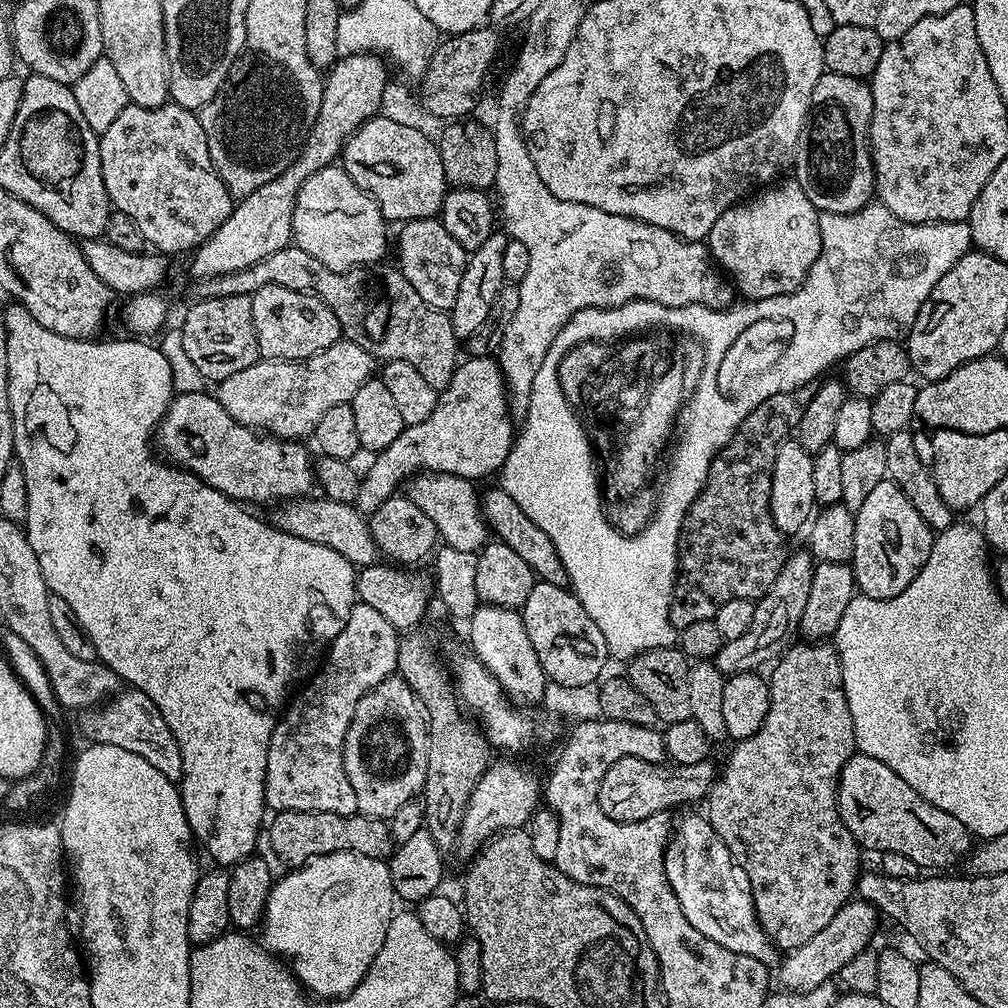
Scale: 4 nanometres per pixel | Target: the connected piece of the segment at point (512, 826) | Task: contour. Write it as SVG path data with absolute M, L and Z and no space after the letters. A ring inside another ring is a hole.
M500 758L497 762L489 763L488 769L482 774L480 781L470 794L470 802L464 811L464 817L460 823L460 835L458 837L459 851L468 852L467 854L475 854L492 839L493 836L501 832L510 832L520 830L527 825L528 819L532 817L532 813L536 811L542 800L542 780L536 777L528 768L523 768L520 764L515 764L515 759Z

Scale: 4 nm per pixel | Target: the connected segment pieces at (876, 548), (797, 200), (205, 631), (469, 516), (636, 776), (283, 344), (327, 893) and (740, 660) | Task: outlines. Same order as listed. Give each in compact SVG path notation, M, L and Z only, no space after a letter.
M887 478L874 486L854 515L854 554L850 563L852 573L856 575L857 589L863 595L879 600L902 594L902 590L918 578L922 566L926 566L930 558L934 539L932 527L918 510L914 510L914 502L910 502L899 486Z
M795 179L780 183L765 187L761 196L753 195L747 202L727 208L706 238L713 261L727 273L739 295L741 292L749 301L798 290L822 250L820 213Z
M15 302L9 305L9 308L2 312L2 319L6 322L6 366L10 414L14 418L14 460L20 465L26 478L28 491L26 518L22 521L22 527L28 533L30 546L34 546L38 566L42 566L42 578L46 578L49 593L63 598L69 604L70 610L74 610L82 630L88 635L90 642L94 642L99 663L107 666L115 676L119 676L125 685L146 694L146 698L150 698L150 702L158 706L162 718L166 718L166 726L170 726L170 734L174 734L174 742L178 742L182 750L184 776L179 780L178 787L186 822L190 826L195 843L199 847L201 844L208 851L212 862L217 865L237 864L239 860L255 853L256 839L262 835L264 812L266 813L266 754L274 726L290 696L288 687L299 676L308 678L313 675L318 657L340 633L342 626L346 626L346 618L350 618L350 610L358 602L357 569L346 558L342 558L338 550L330 550L330 546L318 546L318 542L306 542L306 538L286 534L272 527L267 519L259 520L258 517L251 516L248 513L251 511L243 503L206 486L206 482L202 482L194 473L187 472L185 468L177 468L175 464L163 459L160 461L148 456L154 452L150 441L153 439L156 425L164 417L164 411L174 395L170 362L166 362L166 354L155 343L148 344L152 342L144 338L66 338L62 334L54 334L54 330L46 330L46 326L42 326L42 322L38 322L38 318L34 318L34 314L26 310L26 306Z
M421 472L407 481L406 495L410 502L414 502L414 506L418 506L422 510L422 514L426 514L426 518L430 518L430 522L434 522L436 535L445 545L479 553L489 543L490 533L488 523L484 520L482 496L479 491L476 493L476 488L477 485L473 481L461 476L441 472Z
M622 758L606 770L606 778L602 778L600 783L600 805L602 810L610 817L623 824L629 824L635 820L645 820L651 816L659 816L667 813L667 808L676 808L679 804L692 804L695 800L703 801L707 797L708 791L718 779L717 765L712 765L711 759L702 762L694 762L694 766L678 764L673 766L671 763L655 764L646 762L642 758Z
M262 286L257 292L252 293L252 318L254 334L258 340L258 350L261 357L266 360L305 360L330 345L336 344L342 338L338 318L334 318L334 310L325 300L318 299L311 292L290 290L286 286Z
M335 852L315 856L285 872L288 873L281 880L279 877L268 892L262 923L258 928L259 939L273 956L284 961L292 975L300 981L301 988L313 997L321 996L324 1002L338 1000L359 986L378 950L382 950L386 942L394 915L390 870L385 861L366 854Z
M791 551L784 568L774 578L774 586L766 590L762 599L755 601L754 618L750 618L750 630L742 638L727 641L715 658L715 666L725 677L737 676L743 672L756 672L763 664L771 665L797 639L806 602L810 602L810 590L814 586L814 570L817 561L811 551Z

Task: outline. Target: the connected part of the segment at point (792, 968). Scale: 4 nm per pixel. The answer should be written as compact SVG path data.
M856 898L843 904L838 914L834 914L834 918L830 918L827 926L822 926L822 930L818 930L818 934L814 934L810 942L802 942L802 946L791 949L781 959L778 965L781 982L779 985L787 991L809 992L822 982L839 977L842 966L846 966L846 962L854 958L854 954L858 954L873 943L876 918L878 918L877 908L867 900Z

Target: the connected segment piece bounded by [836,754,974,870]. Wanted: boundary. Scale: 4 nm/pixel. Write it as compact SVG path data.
M852 755L840 771L840 788L836 792L836 797L846 830L854 834L861 849L868 851L869 848L873 854L881 852L906 854L906 858L918 862L921 870L948 870L951 869L948 868L951 864L958 863L960 859L961 863L974 847L972 833L966 826L962 826L962 822L958 822L958 818L954 818L954 814L946 814L946 810L930 806L930 802L926 802L926 798L922 798L918 790L913 790L904 779L894 774L894 770L890 770L890 766L886 766L886 762L878 762L878 758Z

